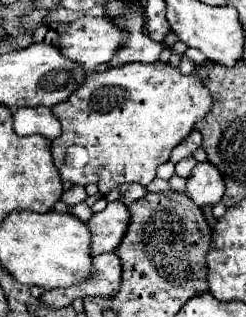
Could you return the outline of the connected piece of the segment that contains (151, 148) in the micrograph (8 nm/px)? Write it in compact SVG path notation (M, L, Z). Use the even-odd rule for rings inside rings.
M154 61L154 63L130 63L124 67L116 67L116 69L106 69L104 73L90 73L88 79L84 81L84 87L80 87L80 91L76 91L76 95L72 95L72 99L68 99L68 103L60 103L56 107L52 107L52 113L58 117L58 121L62 123L62 135L52 141L52 161L54 167L58 169L60 177L64 181L70 181L74 185L88 185L88 183L96 183L102 195L108 195L114 187L118 187L120 183L140 183L140 185L148 185L154 177L156 177L156 167L160 163L166 163L170 159L170 151L180 145L192 131L194 125L204 119L212 109L212 95L208 91L208 87L204 85L204 81L200 77L196 77L196 73L190 75L182 75L178 67L172 67L170 63L162 63L162 61Z

